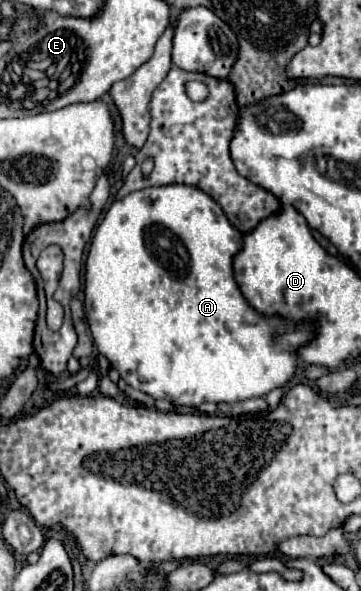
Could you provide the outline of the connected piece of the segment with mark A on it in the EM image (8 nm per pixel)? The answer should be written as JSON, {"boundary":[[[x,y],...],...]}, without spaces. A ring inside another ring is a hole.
{"boundary":[[[190,185],[148,187],[142,191],[130,193],[122,201],[114,201],[114,205],[108,209],[104,221],[98,225],[98,229],[94,233],[92,247],[90,247],[90,253],[86,259],[84,311],[86,311],[86,319],[90,325],[96,349],[100,351],[100,355],[104,355],[110,361],[110,365],[120,373],[120,377],[130,387],[134,387],[154,399],[166,399],[166,401],[170,401],[174,405],[182,405],[182,407],[196,407],[206,401],[236,403],[236,401],[244,401],[244,399],[252,399],[252,397],[262,397],[276,387],[284,387],[294,377],[294,371],[298,365],[298,351],[300,351],[300,347],[308,345],[314,339],[316,327],[310,321],[292,325],[290,321],[286,321],[278,315],[264,315],[264,313],[256,311],[244,299],[238,283],[234,281],[234,269],[232,269],[234,255],[242,249],[242,245],[244,245],[244,235],[230,225],[224,211],[220,209],[220,205],[210,195],[206,195],[204,191],[200,191],[196,187],[190,187]]]}

